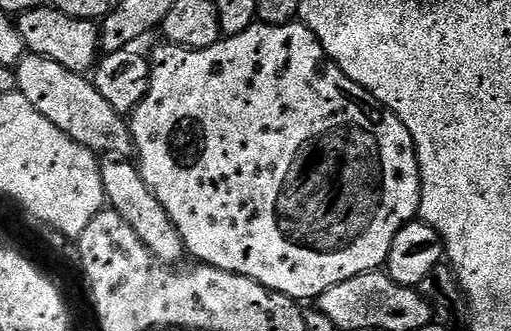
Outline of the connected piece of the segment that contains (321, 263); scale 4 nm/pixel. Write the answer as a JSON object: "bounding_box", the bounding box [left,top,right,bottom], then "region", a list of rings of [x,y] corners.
{"bounding_box":[130,21,420,301],"region":[[[257,21],[250,29],[221,38],[220,42],[197,51],[176,47],[169,42],[163,46],[150,55],[152,75],[148,79],[148,92],[132,112],[130,126],[140,175],[146,185],[150,185],[154,197],[162,201],[162,209],[170,213],[170,221],[174,221],[182,237],[185,252],[205,267],[217,267],[226,273],[250,277],[258,281],[258,285],[297,301],[319,300],[326,289],[350,281],[350,277],[381,270],[388,262],[394,237],[398,237],[398,233],[417,218],[420,210],[420,166],[406,125],[402,125],[390,109],[362,89],[362,85],[350,81],[350,77],[334,65],[316,34],[303,21],[283,23],[280,27]]]}

